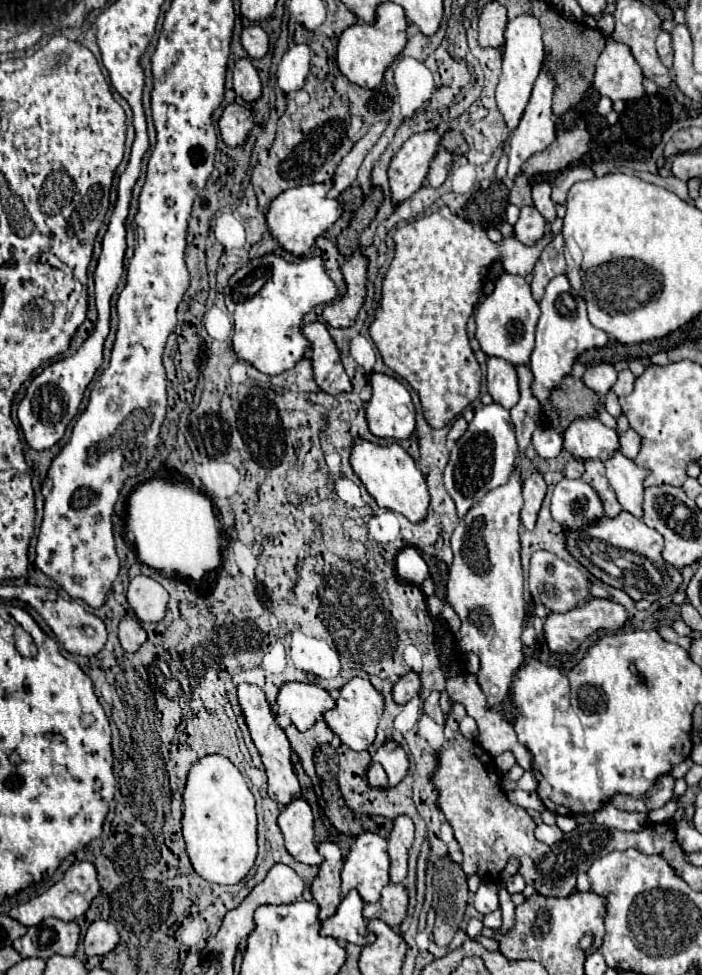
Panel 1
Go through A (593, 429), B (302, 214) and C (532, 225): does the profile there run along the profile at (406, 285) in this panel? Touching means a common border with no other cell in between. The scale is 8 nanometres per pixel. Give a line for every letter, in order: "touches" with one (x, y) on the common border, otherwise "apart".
A: apart
B: apart
C: touches (525, 244)

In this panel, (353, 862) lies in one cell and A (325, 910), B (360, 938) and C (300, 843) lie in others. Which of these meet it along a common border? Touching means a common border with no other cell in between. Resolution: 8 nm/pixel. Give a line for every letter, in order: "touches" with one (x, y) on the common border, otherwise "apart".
A: touches (340, 879)
B: touches (357, 893)
C: apart

